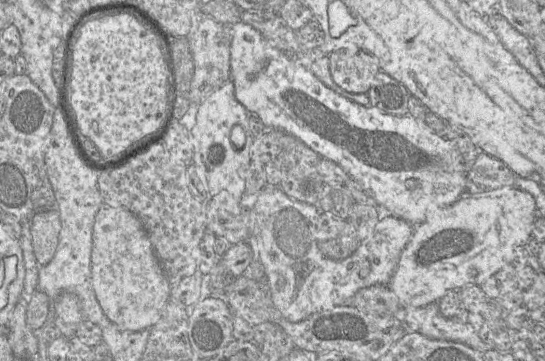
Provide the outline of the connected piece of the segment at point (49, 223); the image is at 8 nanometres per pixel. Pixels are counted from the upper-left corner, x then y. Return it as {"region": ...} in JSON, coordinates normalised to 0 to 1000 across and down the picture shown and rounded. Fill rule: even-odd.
{"region":[[[106,582],[64,587],[55,609],[55,640],[64,715],[73,737],[86,734],[108,676],[112,609]]]}

